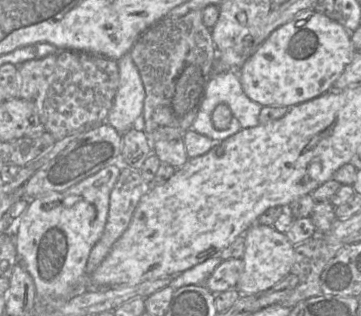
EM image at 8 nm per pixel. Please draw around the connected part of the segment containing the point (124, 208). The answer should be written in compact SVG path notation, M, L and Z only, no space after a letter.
M124 167L110 195L109 212L103 234L91 250L86 264L88 276L100 265L113 244L126 231L140 199L153 185L142 178L140 171Z

